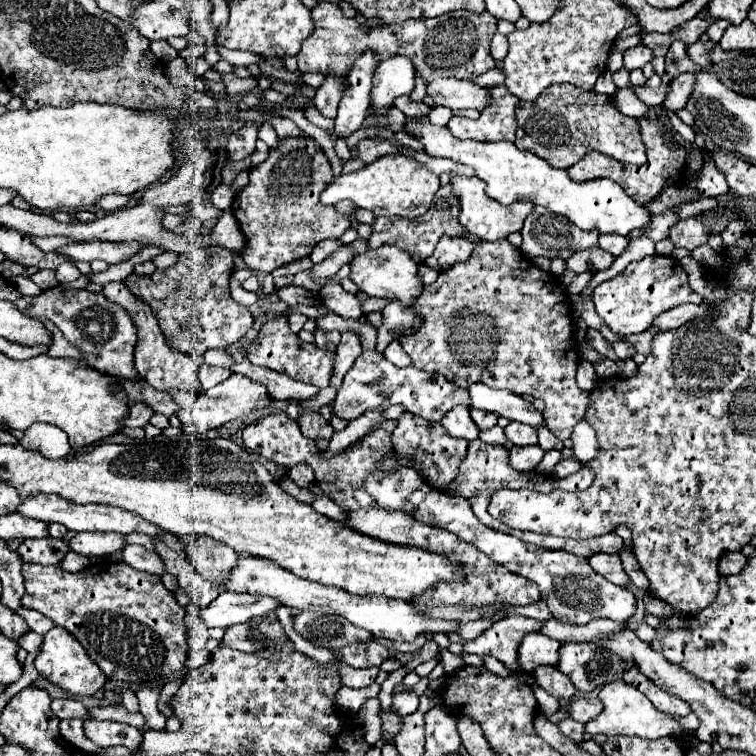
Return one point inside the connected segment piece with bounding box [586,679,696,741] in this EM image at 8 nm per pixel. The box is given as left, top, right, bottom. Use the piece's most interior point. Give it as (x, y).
(626, 711)

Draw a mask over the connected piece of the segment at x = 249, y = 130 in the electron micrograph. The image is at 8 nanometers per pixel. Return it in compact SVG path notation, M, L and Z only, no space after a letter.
M257 122L246 123L240 131L230 135L228 145L226 145L226 153L228 153L230 161L242 161L242 159L246 159L254 151L254 145L256 145L259 132L256 130L260 126Z

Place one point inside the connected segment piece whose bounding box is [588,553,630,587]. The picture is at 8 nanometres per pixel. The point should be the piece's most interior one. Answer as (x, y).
(609, 566)

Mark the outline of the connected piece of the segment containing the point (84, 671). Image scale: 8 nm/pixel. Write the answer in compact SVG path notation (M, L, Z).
M54 627L44 635L44 643L42 643L42 649L40 649L34 665L44 679L48 679L50 683L66 689L72 695L94 695L96 691L100 691L104 687L104 683L108 679L104 675L104 671L98 669L98 665L88 659L88 653L74 639L74 635L70 635L62 627Z

